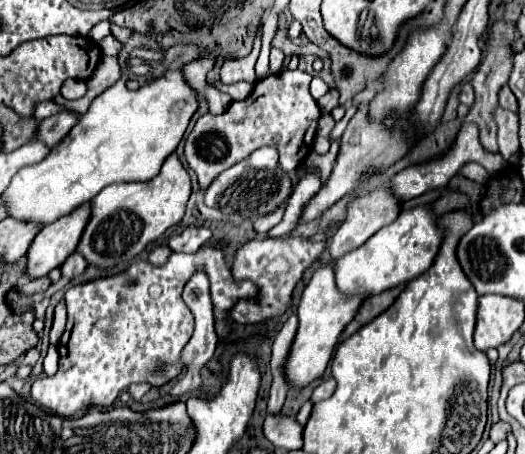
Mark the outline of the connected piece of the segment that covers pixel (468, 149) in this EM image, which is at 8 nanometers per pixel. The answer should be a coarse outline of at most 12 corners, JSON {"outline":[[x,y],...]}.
{"outline":[[463,124],[453,148],[389,180],[389,192],[411,200],[441,190],[468,162],[497,174],[501,154],[487,154],[479,128]]}

